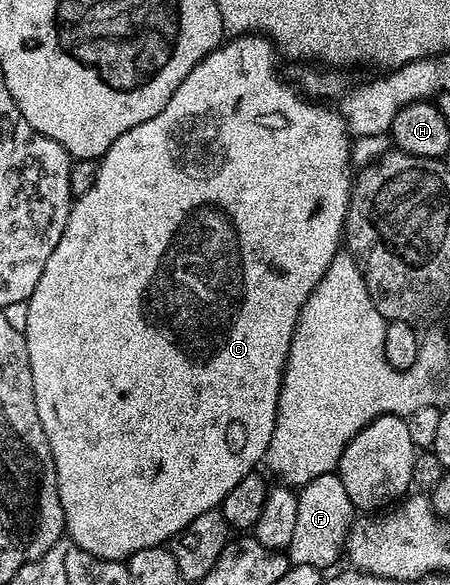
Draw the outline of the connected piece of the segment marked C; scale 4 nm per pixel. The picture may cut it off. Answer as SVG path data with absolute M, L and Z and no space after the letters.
M260 33L232 37L220 44L213 52L209 52L209 56L202 58L197 68L193 68L193 72L189 72L189 76L181 80L181 88L173 92L169 104L165 104L165 108L161 108L161 112L157 112L153 120L145 120L145 124L137 124L129 128L129 132L117 136L117 140L103 153L98 163L99 171L96 174L96 180L93 181L93 186L74 199L71 215L65 224L65 232L57 248L53 248L53 256L49 256L45 264L45 272L41 272L41 280L37 280L37 288L33 288L31 297L27 299L28 320L23 330L23 338L27 341L29 368L33 372L33 396L37 404L37 416L41 416L41 428L47 437L47 446L51 450L51 459L55 465L55 479L57 492L61 498L65 534L70 541L85 548L85 552L98 558L122 562L130 558L133 552L141 552L141 548L153 548L170 543L171 539L178 536L190 522L197 520L201 512L209 512L222 507L225 496L229 496L230 490L245 475L252 473L258 467L255 466L258 462L260 465L266 459L269 440L273 436L273 428L277 420L277 404L283 387L283 369L287 363L289 344L297 328L299 313L309 300L313 288L321 280L321 276L325 276L325 272L331 267L331 261L334 260L336 254L340 253L341 243L345 238L347 209L351 203L353 138L338 109L331 107L330 110L330 105L308 100L291 82L283 78L279 79L279 74L275 71L275 58L277 59L277 51L274 45Z

